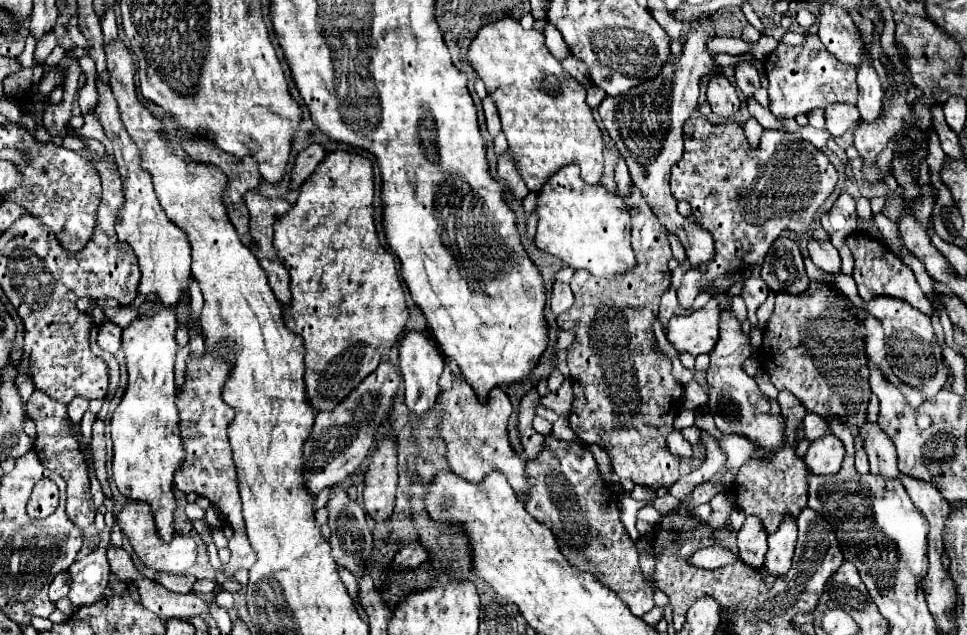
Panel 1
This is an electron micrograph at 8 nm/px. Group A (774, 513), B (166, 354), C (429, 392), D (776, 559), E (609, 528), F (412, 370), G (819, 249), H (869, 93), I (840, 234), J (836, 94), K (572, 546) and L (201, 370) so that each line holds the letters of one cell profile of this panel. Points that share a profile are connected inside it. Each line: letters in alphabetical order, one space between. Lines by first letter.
A
B
C F
D
E K
G
H
I
J
L

